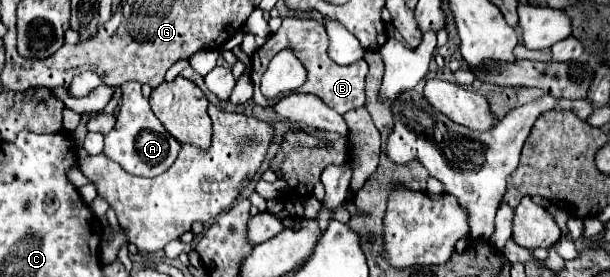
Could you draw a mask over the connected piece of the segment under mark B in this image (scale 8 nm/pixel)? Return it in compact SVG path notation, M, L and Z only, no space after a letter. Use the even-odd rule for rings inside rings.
M284 17L280 29L276 33L272 33L266 43L262 47L258 47L254 53L252 53L252 63L250 63L250 79L254 83L254 103L258 105L264 105L264 107L270 107L272 101L266 99L262 93L260 93L260 79L270 63L270 59L282 51L282 49L292 49L296 59L306 67L307 79L304 84L296 91L300 93L308 93L320 97L330 109L338 111L340 115L344 115L346 111L350 109L358 109L365 104L365 79L368 73L368 65L364 59L358 59L350 65L338 65L334 63L326 49L328 49L328 37L326 37L326 31L324 31L324 25L318 23L316 19L308 19L308 17Z

